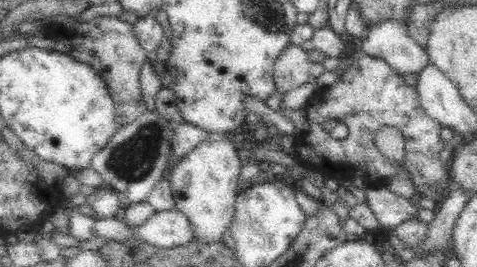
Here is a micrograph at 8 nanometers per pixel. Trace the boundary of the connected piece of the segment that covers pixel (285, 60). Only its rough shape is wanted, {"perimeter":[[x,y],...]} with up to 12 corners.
{"perimeter":[[291,42],[275,63],[276,91],[308,82],[313,62]]}

